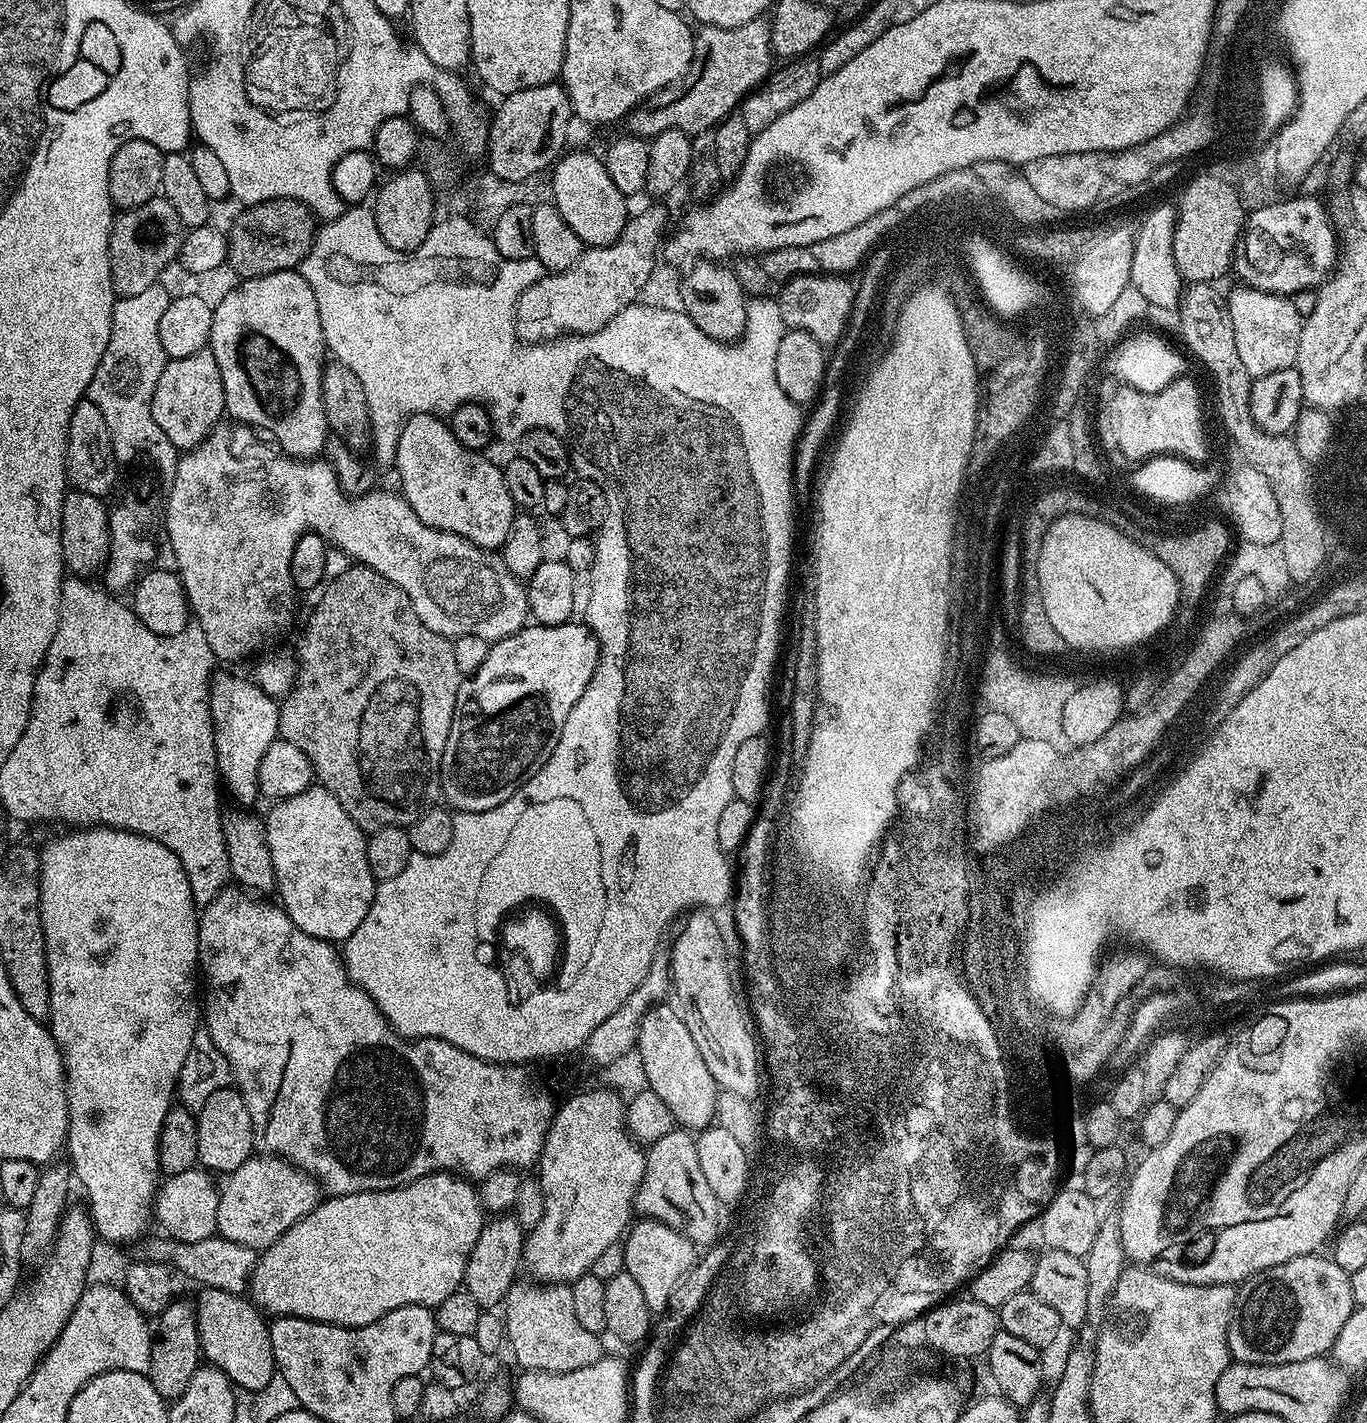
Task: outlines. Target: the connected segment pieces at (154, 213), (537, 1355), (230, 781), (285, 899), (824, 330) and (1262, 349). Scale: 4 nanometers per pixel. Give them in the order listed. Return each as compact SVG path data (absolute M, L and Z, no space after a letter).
M160 194L142 206L121 211L112 221L108 243L112 288L117 297L142 294L146 286L157 283L160 275L167 270L168 263L179 257L185 231L174 206L170 206L170 202Z
M513 1284L502 1305L506 1344L509 1349L512 1347L512 1356L521 1364L519 1367L533 1372L569 1372L599 1360L601 1337L584 1329L578 1318L574 1318L571 1287L567 1284L532 1284Z
M217 671L208 686L208 705L214 726L219 783L238 803L252 804L260 796L262 758L280 734L280 704L261 692L255 683L247 684L240 676Z
M319 786L302 790L302 794L294 794L294 798L277 800L269 808L272 809L269 810L268 816L266 815L264 820L264 833L266 834L266 846L270 846L270 862L274 862L274 874L276 875L274 892L275 895L280 895L280 900L278 899L279 907L283 908L287 916L294 922L294 926L298 926L298 930L302 930L314 938L322 938L329 942L348 940L350 934L354 934L354 930L358 930L362 918L366 918L366 910L370 910L370 906L374 902L374 894L378 883L375 874L370 870L370 862L366 858L368 836L364 829L359 828L354 823L350 818L350 814L346 814L346 810L342 810L342 802L338 802L338 798L334 798L334 794L330 794L330 790Z
M813 274L796 276L779 289L778 303L785 329L797 328L810 334L818 343L835 346L844 336L855 306L856 291L843 275Z
M1236 286L1232 293L1227 293L1226 303L1230 326L1234 326L1234 342L1238 345L1239 357L1251 377L1274 374L1274 370L1286 370L1295 365L1302 319L1289 297L1257 288Z

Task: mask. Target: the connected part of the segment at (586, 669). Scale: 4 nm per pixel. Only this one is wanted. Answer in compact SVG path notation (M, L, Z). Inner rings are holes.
M529 623L519 632L495 641L478 670L461 683L456 691L446 750L440 759L440 791L456 812L481 812L506 802L516 788L542 770L546 758L550 758L554 746L558 746L562 726L566 718L570 718L570 710L574 710L578 698L582 698L582 690L586 690L600 661L596 635L587 623L576 623L558 626Z

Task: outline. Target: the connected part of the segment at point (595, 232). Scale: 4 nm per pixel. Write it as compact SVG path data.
M565 151L555 161L551 169L552 196L551 203L556 205L558 214L566 218L566 226L578 234L585 246L612 244L628 225L630 211L629 201L614 186L610 174L606 174L606 166L599 155L592 152Z

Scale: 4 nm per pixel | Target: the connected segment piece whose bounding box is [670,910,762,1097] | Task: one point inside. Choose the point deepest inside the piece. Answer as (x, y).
(702, 985)

